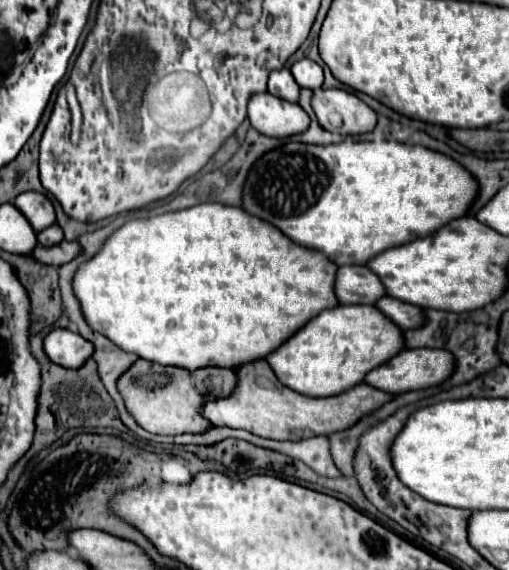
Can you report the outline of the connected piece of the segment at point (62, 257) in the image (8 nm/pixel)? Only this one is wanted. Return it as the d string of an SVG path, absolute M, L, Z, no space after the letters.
M62 240L58 246L50 246L50 248L44 248L44 246L36 246L30 256L42 264L50 264L50 266L60 266L64 262L70 262L74 256L78 256L80 252L80 246L76 242L66 242Z

